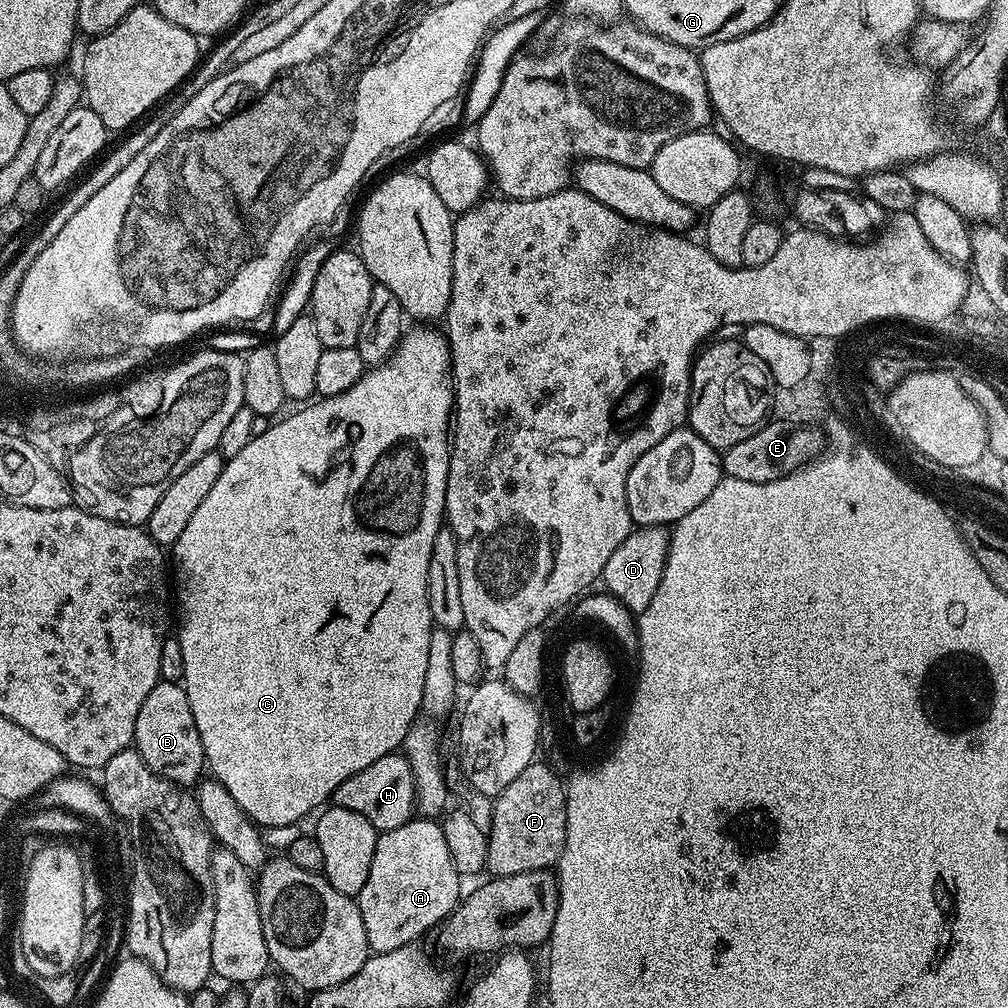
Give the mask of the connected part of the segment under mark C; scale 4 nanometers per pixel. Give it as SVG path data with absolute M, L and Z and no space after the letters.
M412 326L400 337L400 344L393 352L392 357L382 364L369 367L350 386L350 390L342 390L337 396L325 396L315 402L303 405L301 412L292 412L285 420L277 419L266 434L258 434L252 437L252 441L243 448L234 458L227 461L218 474L218 482L206 494L202 506L194 513L194 518L182 530L182 538L178 538L176 544L171 545L170 560L176 563L176 576L174 572L174 596L180 599L180 633L178 639L182 646L182 666L184 667L184 679L182 681L186 690L186 698L190 698L190 710L194 714L194 726L198 726L198 734L202 738L204 758L211 775L233 795L235 802L242 811L260 825L263 829L272 827L284 827L291 824L300 824L303 816L311 817L321 806L331 801L334 790L346 782L358 770L366 770L373 762L378 762L386 754L397 751L403 745L408 731L416 723L420 716L422 706L422 694L426 686L426 658L430 658L430 634L433 630L432 615L430 614L430 598L428 597L428 571L430 570L430 550L434 546L434 538L442 530L446 520L444 499L446 498L446 478L448 477L448 454L450 451L450 425L454 420L454 405L456 395L452 389L452 355L448 349L448 337L443 331L435 332L432 326Z

